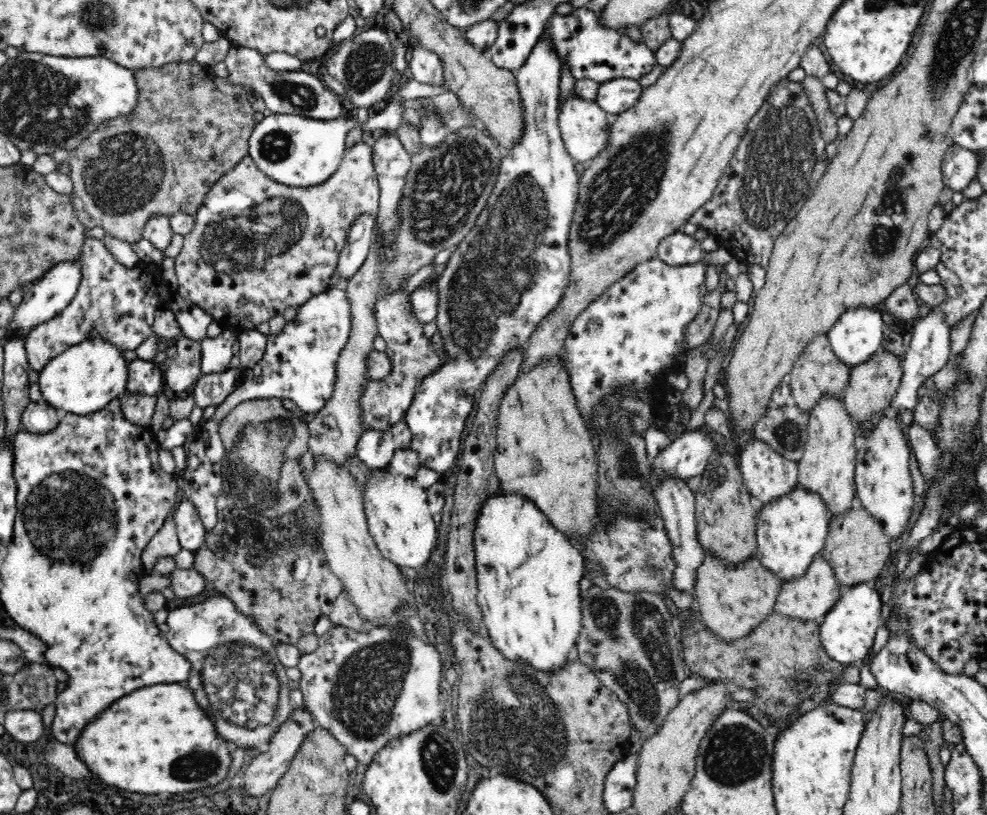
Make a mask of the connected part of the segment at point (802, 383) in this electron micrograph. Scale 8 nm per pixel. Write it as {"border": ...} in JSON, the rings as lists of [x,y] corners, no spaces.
{"border":[[[822,332],[816,333],[811,342],[804,346],[801,353],[798,354],[788,374],[788,381],[795,404],[802,411],[808,412],[824,393],[832,393],[832,395],[842,398],[843,388],[847,385],[849,376],[849,366],[836,356],[830,346],[827,333]]]}

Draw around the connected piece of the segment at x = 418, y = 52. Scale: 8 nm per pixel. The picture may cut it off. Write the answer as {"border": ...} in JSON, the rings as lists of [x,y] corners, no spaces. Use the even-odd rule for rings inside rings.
{"border":[[[413,46],[408,55],[407,66],[407,74],[412,81],[430,84],[437,90],[447,88],[442,76],[440,57],[430,50]]]}

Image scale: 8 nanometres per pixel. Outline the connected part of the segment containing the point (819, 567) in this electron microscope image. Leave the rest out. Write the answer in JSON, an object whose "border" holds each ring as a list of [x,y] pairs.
{"border":[[[816,556],[807,566],[805,573],[790,581],[780,581],[780,592],[775,603],[774,610],[802,621],[816,621],[820,624],[828,610],[832,608],[843,590],[842,585],[836,579],[832,565],[824,558]]]}

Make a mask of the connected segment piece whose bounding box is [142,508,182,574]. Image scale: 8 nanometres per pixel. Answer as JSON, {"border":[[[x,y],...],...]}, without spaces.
{"border":[[[175,508],[166,516],[162,528],[156,532],[156,535],[148,542],[144,554],[142,554],[142,563],[146,568],[147,574],[152,574],[154,561],[165,556],[173,557],[182,550],[175,526]]]}

